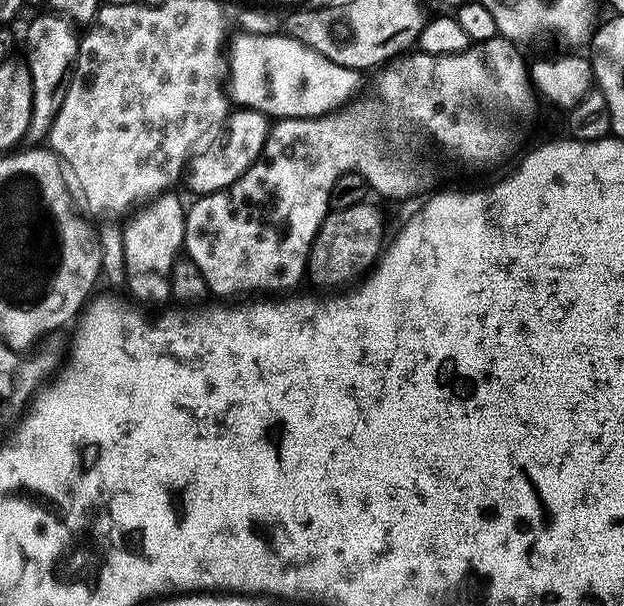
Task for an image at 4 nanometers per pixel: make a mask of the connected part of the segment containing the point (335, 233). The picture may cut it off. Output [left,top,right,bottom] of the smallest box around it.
[306,202,386,284]

